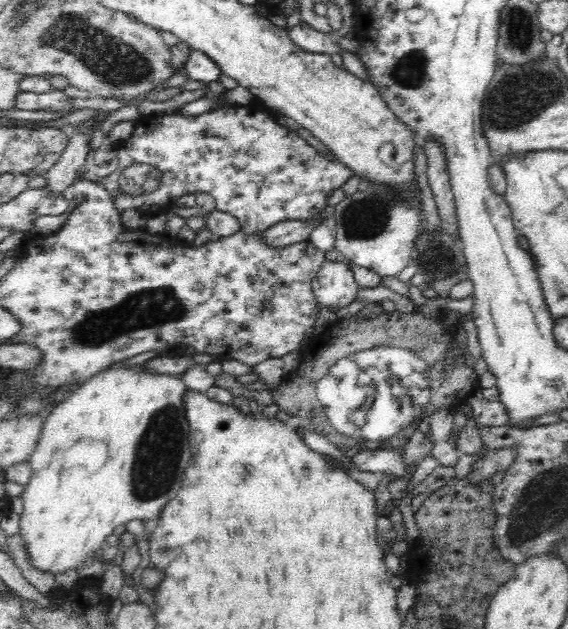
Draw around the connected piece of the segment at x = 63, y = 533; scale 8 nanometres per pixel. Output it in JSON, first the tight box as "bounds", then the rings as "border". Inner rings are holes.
{"bounds":[17,367,191,576],"border":[[[124,367],[116,370],[106,368],[84,381],[71,395],[68,395],[68,398],[52,408],[51,414],[44,421],[34,453],[29,458],[32,476],[21,494],[23,510],[20,514],[17,534],[24,540],[24,548],[34,569],[48,572],[53,576],[64,574],[69,570],[78,572],[88,559],[94,558],[98,550],[106,547],[106,537],[113,534],[118,526],[126,525],[135,518],[151,525],[158,521],[166,504],[178,496],[185,477],[185,470],[191,461],[188,439],[190,431],[188,421],[184,416],[184,405],[182,405],[182,396],[186,390],[184,381],[178,376],[151,374],[138,367]]]}

